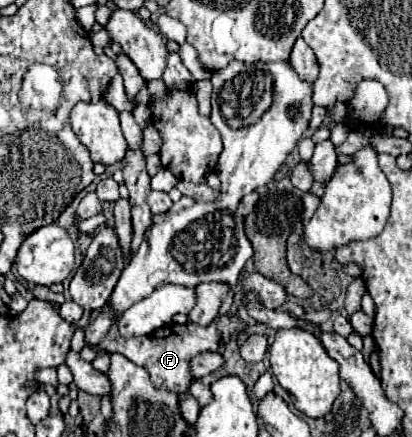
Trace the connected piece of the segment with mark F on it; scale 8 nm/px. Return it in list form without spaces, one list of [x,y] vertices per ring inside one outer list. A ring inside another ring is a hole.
[[[223,315],[221,319],[215,319],[209,327],[199,327],[195,323],[177,325],[169,323],[167,327],[161,327],[159,331],[139,337],[139,339],[123,339],[115,325],[111,325],[107,337],[103,339],[101,347],[109,353],[121,353],[127,359],[131,359],[135,365],[141,365],[151,375],[151,381],[157,389],[173,391],[173,393],[185,393],[191,385],[191,359],[203,351],[217,351],[221,337],[223,343],[229,343],[233,333],[239,333],[245,329],[245,323],[233,315]]]

